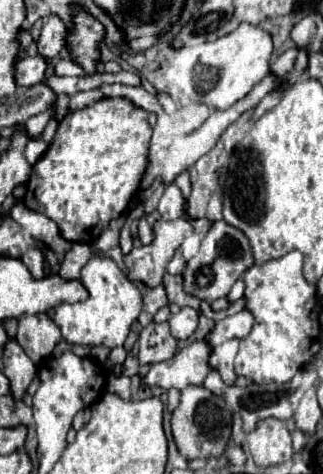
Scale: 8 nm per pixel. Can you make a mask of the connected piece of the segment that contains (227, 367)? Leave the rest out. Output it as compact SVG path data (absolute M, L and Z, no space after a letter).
M231 339L223 345L219 345L219 349L215 349L217 357L219 357L219 375L221 379L227 383L227 385L233 385L235 383L235 369L233 369L233 359L237 355L237 349L239 349L239 341L237 339Z

